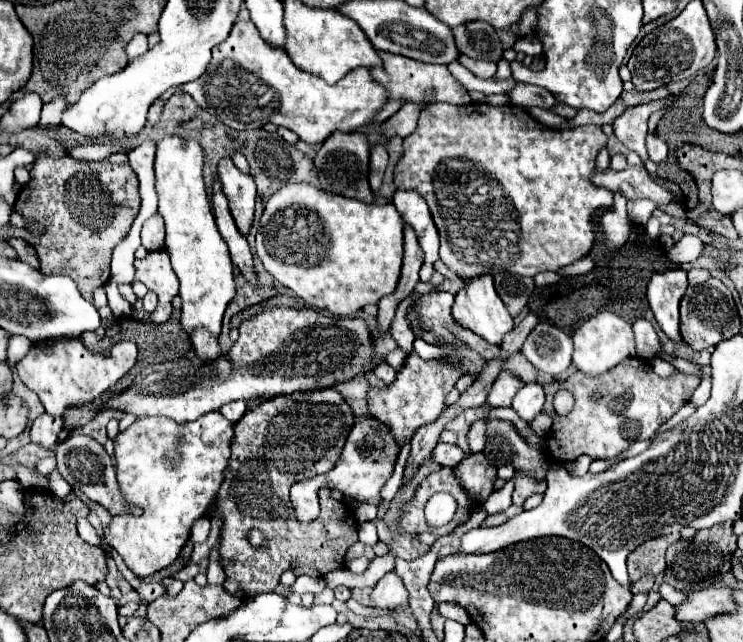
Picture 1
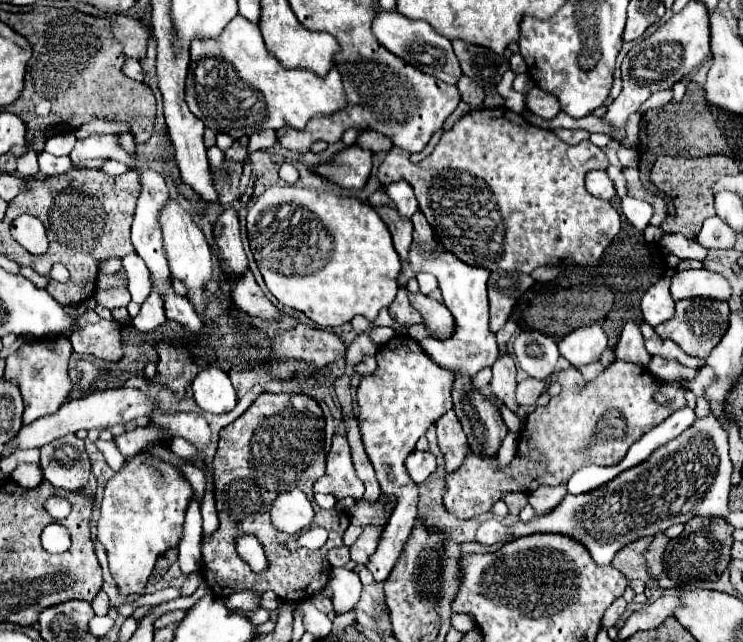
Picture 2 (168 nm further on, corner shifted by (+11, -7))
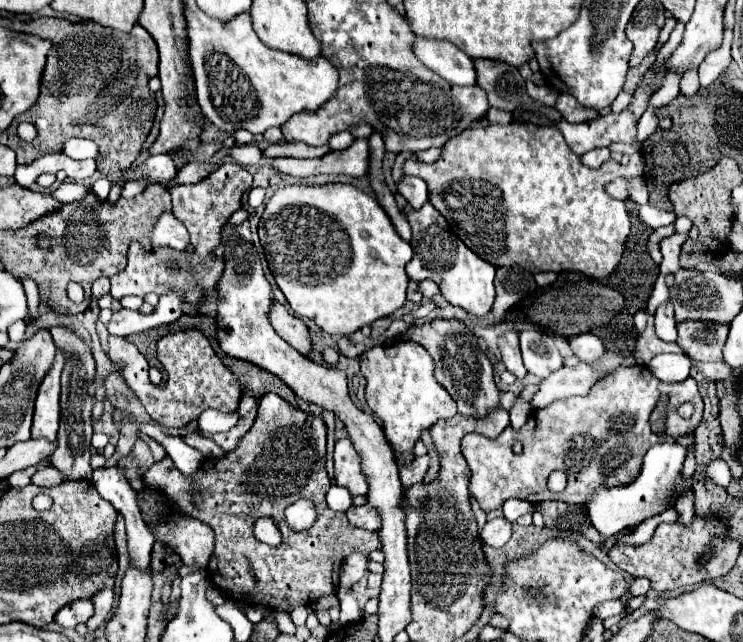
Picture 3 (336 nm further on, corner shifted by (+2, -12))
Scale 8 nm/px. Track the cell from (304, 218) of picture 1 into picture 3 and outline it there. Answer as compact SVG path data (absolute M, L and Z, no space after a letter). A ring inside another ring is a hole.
M293 184L279 188L265 204L265 212L259 222L259 240L265 250L269 270L291 310L299 316L311 318L327 334L349 336L365 324L393 316L405 304L405 290L409 282L405 266L413 258L413 250L399 238L389 216L383 208L379 208L379 202L351 184Z

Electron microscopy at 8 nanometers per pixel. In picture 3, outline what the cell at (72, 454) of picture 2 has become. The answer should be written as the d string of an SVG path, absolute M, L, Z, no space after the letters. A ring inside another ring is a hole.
M51 328L51 336L57 348L67 352L67 364L61 376L61 428L57 436L57 450L51 454L51 466L57 468L65 482L73 480L89 480L93 474L91 466L91 404L93 404L93 378L95 378L95 360L91 350L67 328Z

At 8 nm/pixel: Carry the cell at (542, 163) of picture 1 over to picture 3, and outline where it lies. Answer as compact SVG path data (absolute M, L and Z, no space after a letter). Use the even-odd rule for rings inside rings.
M529 122L489 124L485 128L465 130L445 144L437 162L425 164L405 160L403 164L405 176L419 176L427 182L429 202L445 216L463 244L495 268L517 264L533 274L583 272L589 278L607 278L615 270L631 230L625 204L611 198L603 186L615 178L641 176L643 170L645 164L641 154L633 154L633 160L627 166L607 160L599 168L587 168L567 146L559 130Z

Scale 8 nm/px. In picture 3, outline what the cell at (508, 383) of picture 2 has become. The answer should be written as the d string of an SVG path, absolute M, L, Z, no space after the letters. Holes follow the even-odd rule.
M505 332L499 338L499 348L501 348L501 360L507 366L507 370L511 374L515 374L519 380L523 380L527 370L523 366L521 352L519 352L519 334L517 332Z

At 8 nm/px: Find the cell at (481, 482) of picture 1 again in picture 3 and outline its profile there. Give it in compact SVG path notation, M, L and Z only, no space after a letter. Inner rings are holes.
M641 364L619 368L611 376L615 378L599 380L587 396L571 396L557 400L547 408L533 410L527 424L517 434L517 440L523 444L519 456L511 452L511 430L503 430L493 440L481 434L467 434L463 438L461 448L471 470L469 494L477 500L483 512L501 508L509 498L527 500L531 504L545 500L583 504L591 490L599 486L623 486L633 482L649 446L695 432L693 428L697 428L703 416L703 400L693 378L679 384L661 384L661 380ZM661 392L669 398L665 418L667 432L655 434L649 426L649 416L657 406ZM681 402L691 402L695 406L691 420L683 420L677 414ZM553 470L563 470L567 474L567 488L559 494L553 494L547 488L547 478Z

